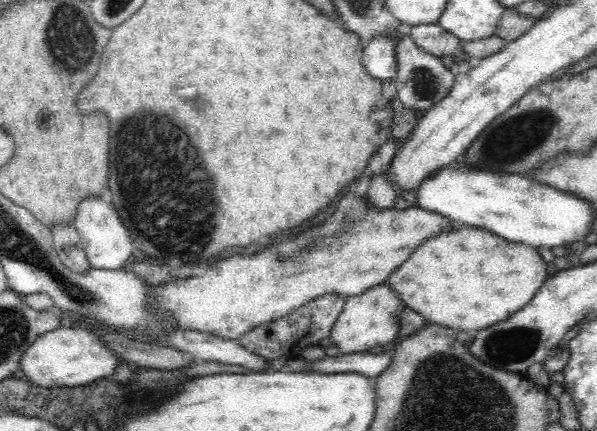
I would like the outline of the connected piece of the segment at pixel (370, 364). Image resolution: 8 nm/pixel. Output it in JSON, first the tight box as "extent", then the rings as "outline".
{"extent":[305,353,392,380],"outline":[[[338,353],[334,357],[325,356],[314,361],[305,361],[307,373],[335,374],[354,372],[375,380],[392,361],[387,354],[351,353],[344,355]]]}

